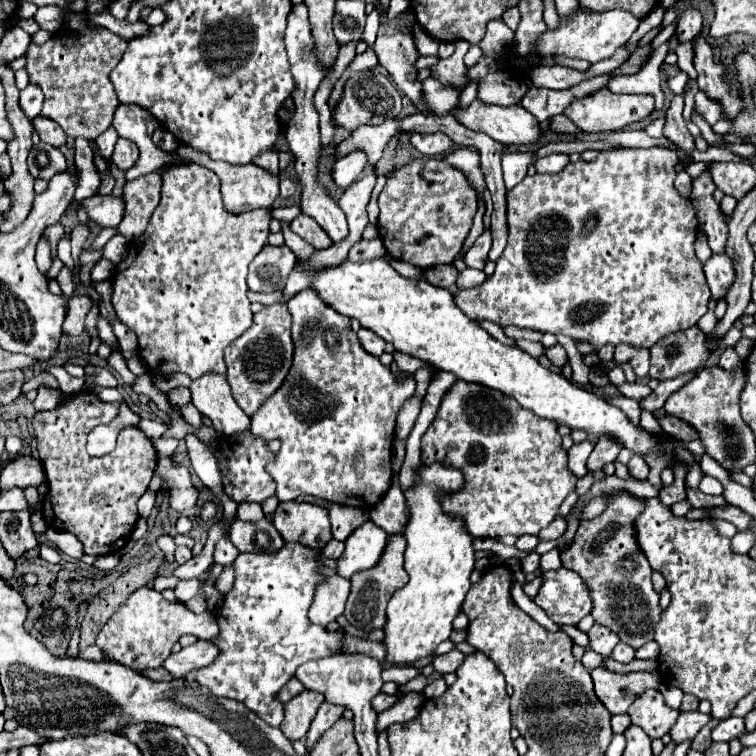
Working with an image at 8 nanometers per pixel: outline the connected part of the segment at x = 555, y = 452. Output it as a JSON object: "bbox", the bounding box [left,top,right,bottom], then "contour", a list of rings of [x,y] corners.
{"bbox":[422,380,578,538],"contour":[[[456,380],[452,388],[442,396],[436,418],[422,436],[422,464],[444,462],[448,468],[456,468],[462,472],[464,488],[454,494],[444,494],[440,498],[440,504],[444,512],[452,518],[458,518],[464,524],[466,532],[474,538],[538,534],[558,516],[560,504],[574,490],[578,480],[566,464],[566,450],[562,448],[562,438],[556,432],[558,426],[552,424],[552,420],[544,420],[528,412],[510,396],[506,396],[506,406],[502,404],[502,400],[502,392],[484,388],[482,384]]]}

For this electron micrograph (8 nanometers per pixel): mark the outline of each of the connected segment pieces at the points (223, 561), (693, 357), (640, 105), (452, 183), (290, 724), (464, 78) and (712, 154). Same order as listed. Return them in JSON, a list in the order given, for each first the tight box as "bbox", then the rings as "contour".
[{"bbox":[214,538,240,566],"contour":[[[222,538],[222,540],[218,540],[218,542],[220,542],[220,544],[216,544],[216,548],[214,548],[214,562],[220,564],[220,566],[232,564],[234,558],[236,558],[240,552],[232,546],[232,542],[230,542],[228,538]]]},{"bbox":[650,326,706,380],"contour":[[[698,326],[668,334],[650,350],[650,378],[674,380],[680,374],[696,372],[698,368],[706,366],[706,350],[706,334]]]},{"bbox":[564,88,654,132],"contour":[[[600,88],[598,92],[580,98],[572,102],[564,114],[580,128],[586,132],[602,132],[602,130],[614,130],[622,128],[630,122],[646,118],[654,110],[654,96],[652,94],[614,94],[608,88]]]},{"bbox":[378,158,478,270],"contour":[[[416,158],[408,166],[398,168],[388,174],[388,182],[378,196],[378,208],[380,208],[378,232],[380,232],[380,238],[382,238],[388,254],[392,258],[404,260],[420,270],[428,270],[428,268],[434,268],[440,264],[454,262],[454,258],[462,250],[462,244],[472,228],[472,218],[478,210],[478,204],[476,204],[474,188],[470,186],[470,182],[466,180],[466,176],[460,170],[448,166],[442,160]]]},{"bbox":[280,692,324,740],"contour":[[[300,692],[298,696],[294,696],[292,700],[286,702],[284,706],[284,720],[280,724],[280,730],[286,734],[286,738],[290,740],[300,740],[306,736],[310,722],[314,720],[320,704],[324,702],[324,698],[318,692]]]},{"bbox":[428,40,470,88],"contour":[[[457,40],[455,42],[456,50],[450,58],[444,60],[444,64],[434,64],[428,66],[432,78],[438,78],[442,84],[450,84],[452,88],[466,88],[468,84],[468,68],[464,64],[464,56],[470,47],[470,43],[466,40]]]},{"bbox":[692,148,740,162],"contour":[[[708,148],[706,152],[692,152],[692,160],[704,160],[704,162],[740,162],[738,156],[734,156],[730,150],[722,150],[722,148]]]}]

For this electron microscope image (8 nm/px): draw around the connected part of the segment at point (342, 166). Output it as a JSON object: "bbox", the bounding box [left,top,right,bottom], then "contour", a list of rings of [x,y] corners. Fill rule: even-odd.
{"bbox":[332,152,368,188],"contour":[[[352,152],[332,166],[332,180],[340,188],[348,188],[364,170],[368,160],[362,152]]]}

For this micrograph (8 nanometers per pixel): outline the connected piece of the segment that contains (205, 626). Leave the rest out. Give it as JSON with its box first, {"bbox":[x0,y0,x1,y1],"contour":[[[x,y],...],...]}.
{"bbox":[96,586,220,670],"contour":[[[150,586],[138,588],[128,602],[112,616],[112,620],[102,628],[96,638],[98,648],[102,648],[110,660],[116,660],[132,670],[144,668],[158,668],[170,656],[172,646],[184,634],[194,634],[200,640],[214,640],[220,628],[216,618],[210,612],[194,614],[182,602],[168,602],[160,592]]]}

